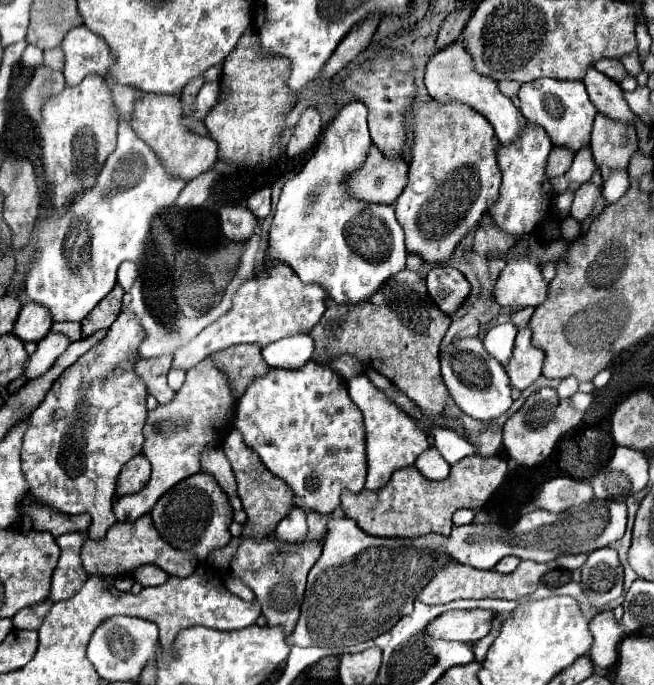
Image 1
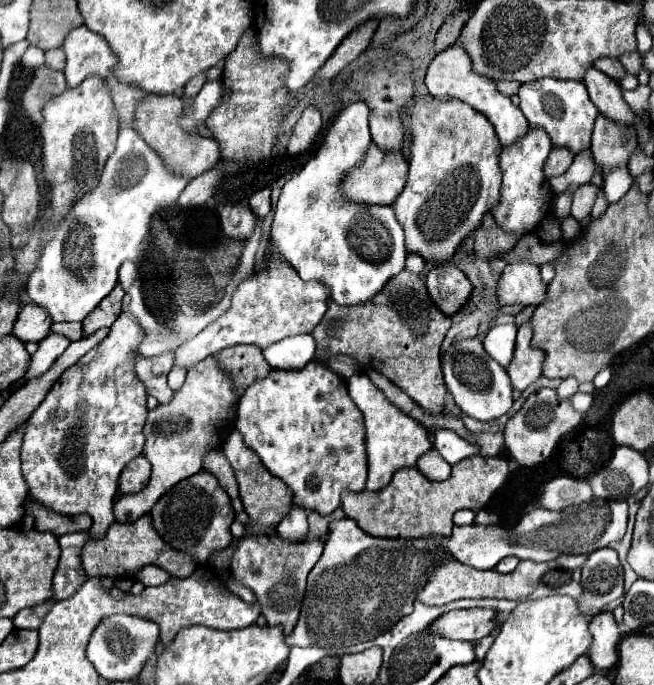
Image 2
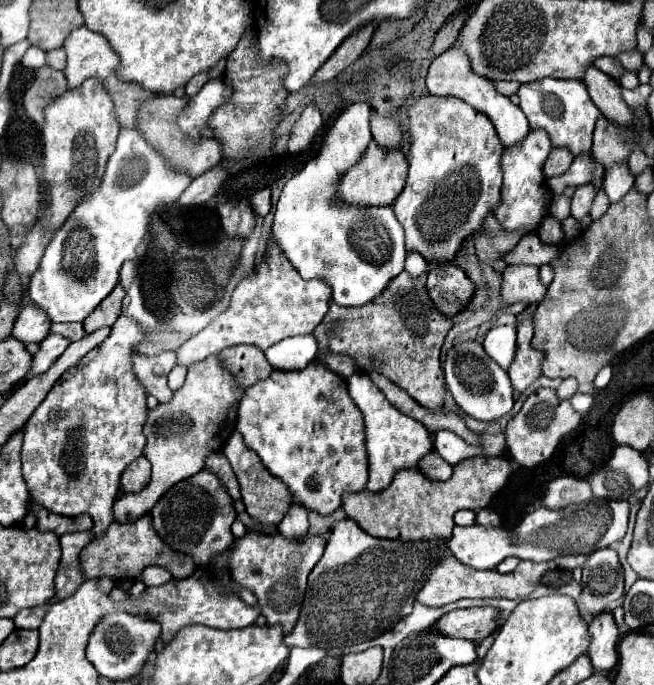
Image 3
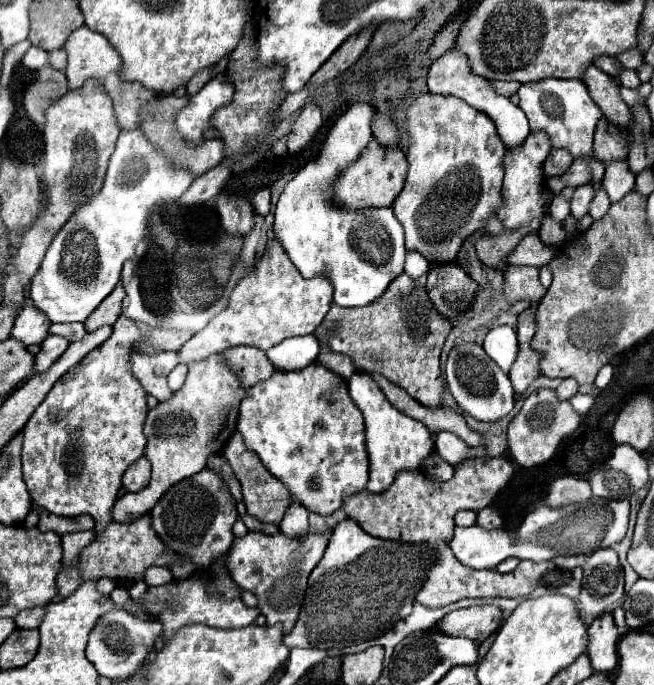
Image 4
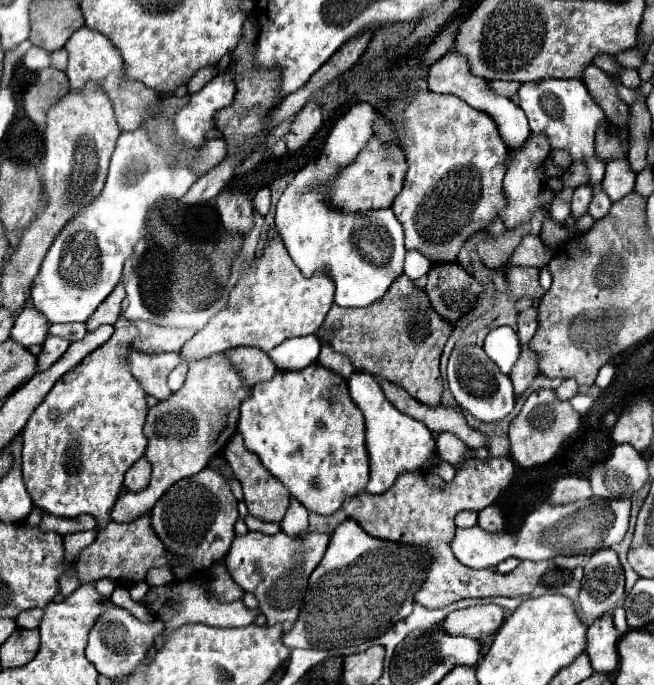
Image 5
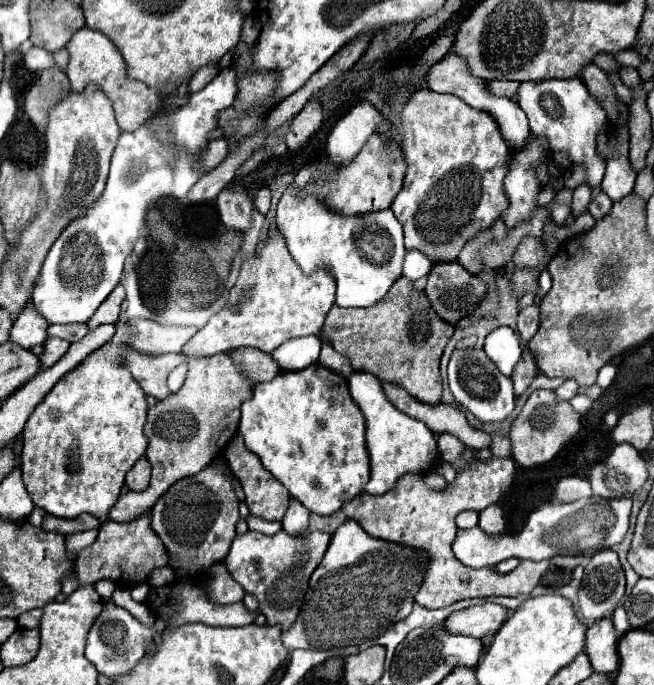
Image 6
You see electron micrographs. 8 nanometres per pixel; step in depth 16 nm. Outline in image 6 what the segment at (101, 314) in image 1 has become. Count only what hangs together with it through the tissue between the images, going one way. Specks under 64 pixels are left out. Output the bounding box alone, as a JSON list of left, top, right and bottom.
[88,284,124,328]

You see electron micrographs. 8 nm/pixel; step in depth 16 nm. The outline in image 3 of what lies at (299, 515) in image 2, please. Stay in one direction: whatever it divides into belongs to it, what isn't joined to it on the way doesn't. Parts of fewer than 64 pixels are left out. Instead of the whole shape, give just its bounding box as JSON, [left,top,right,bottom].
[278,504,308,540]

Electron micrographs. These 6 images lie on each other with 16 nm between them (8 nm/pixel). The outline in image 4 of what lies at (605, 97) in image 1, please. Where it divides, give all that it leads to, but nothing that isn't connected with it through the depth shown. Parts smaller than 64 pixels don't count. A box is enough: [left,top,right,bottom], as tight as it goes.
[584,64,632,126]

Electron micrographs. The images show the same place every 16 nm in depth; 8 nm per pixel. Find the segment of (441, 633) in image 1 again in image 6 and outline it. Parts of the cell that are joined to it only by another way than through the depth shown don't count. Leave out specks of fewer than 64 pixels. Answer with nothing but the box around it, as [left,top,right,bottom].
[444,604,508,640]

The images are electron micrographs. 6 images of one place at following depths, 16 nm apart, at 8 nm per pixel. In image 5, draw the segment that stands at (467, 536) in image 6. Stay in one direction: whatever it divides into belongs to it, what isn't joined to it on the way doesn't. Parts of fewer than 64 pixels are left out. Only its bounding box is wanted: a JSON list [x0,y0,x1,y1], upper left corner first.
[452,528,502,568]

